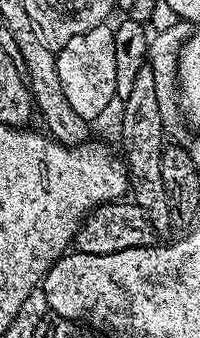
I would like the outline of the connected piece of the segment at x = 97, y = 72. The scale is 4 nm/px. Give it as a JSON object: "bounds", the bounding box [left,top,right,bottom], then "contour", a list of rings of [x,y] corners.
{"bounds":[58,24,116,120],"contour":[[[105,24],[90,28],[90,32],[82,32],[82,36],[74,36],[58,51],[58,77],[62,80],[62,92],[66,92],[66,100],[70,100],[70,108],[78,112],[78,116],[95,120],[104,109],[116,98],[114,88],[114,36],[113,27]]]}

